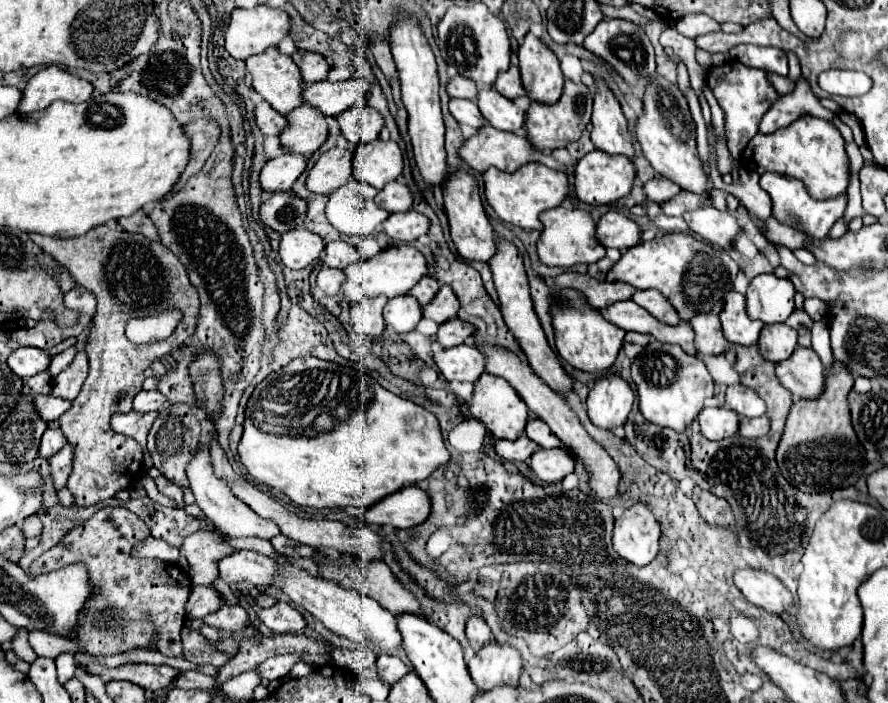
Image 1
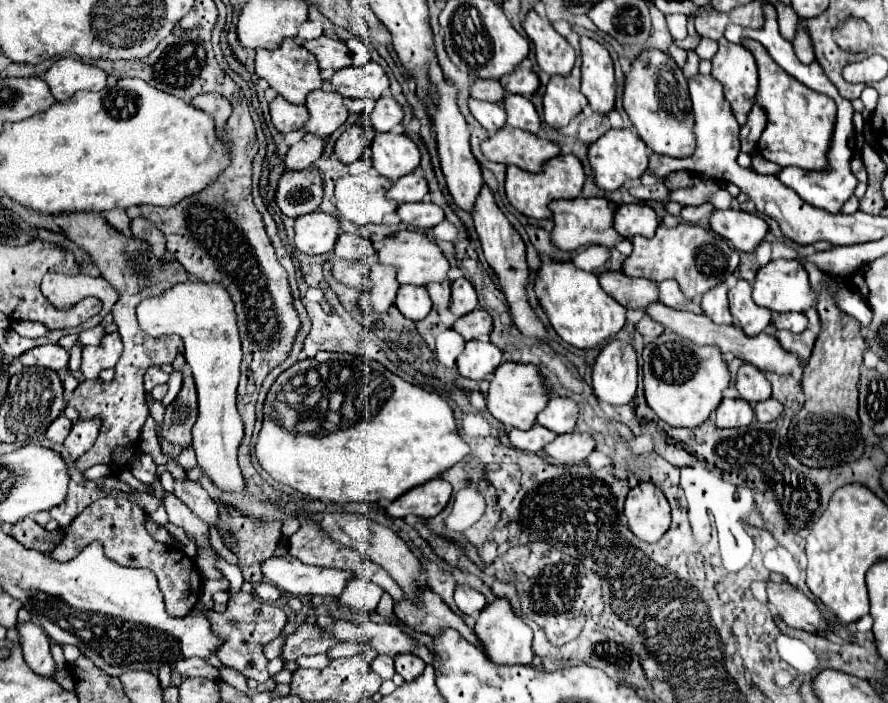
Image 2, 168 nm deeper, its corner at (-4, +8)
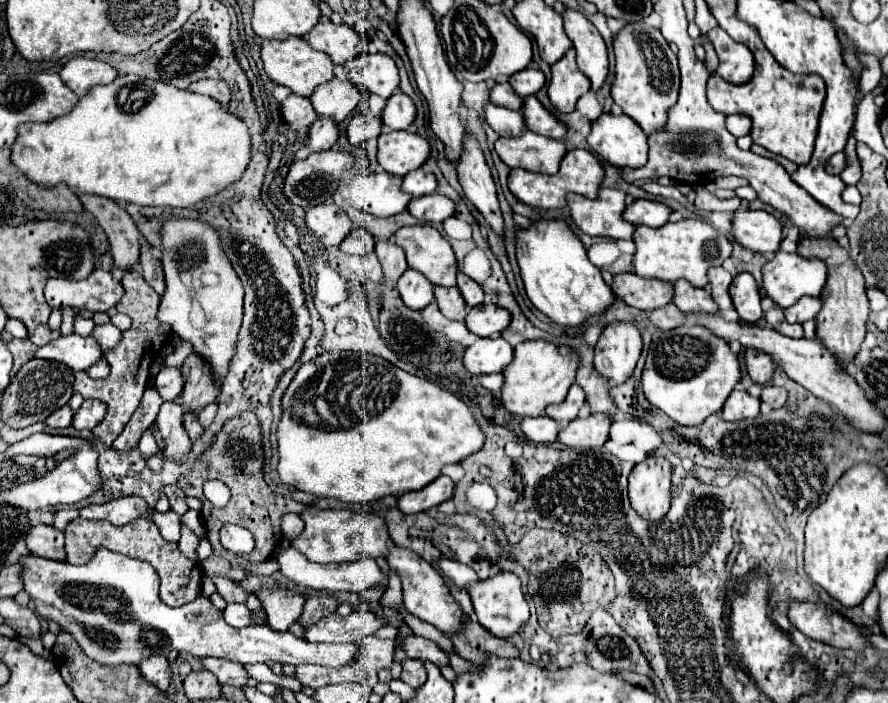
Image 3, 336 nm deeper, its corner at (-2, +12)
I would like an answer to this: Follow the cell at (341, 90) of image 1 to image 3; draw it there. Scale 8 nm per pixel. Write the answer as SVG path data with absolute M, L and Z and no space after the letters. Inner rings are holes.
M360 54L348 60L344 64L346 68L346 78L356 84L368 88L372 94L378 94L382 98L390 98L392 92L398 88L400 78L398 78L398 68L394 60L386 54Z

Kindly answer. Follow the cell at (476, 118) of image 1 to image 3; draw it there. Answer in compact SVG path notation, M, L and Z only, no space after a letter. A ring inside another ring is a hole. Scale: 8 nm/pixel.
M488 102L484 106L484 118L490 124L490 128L500 136L518 136L524 130L524 120L518 110L500 108Z

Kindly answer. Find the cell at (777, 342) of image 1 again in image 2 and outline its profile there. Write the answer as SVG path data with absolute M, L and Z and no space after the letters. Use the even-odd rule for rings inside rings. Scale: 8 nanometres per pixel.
M786 312L786 314L778 314L772 324L778 330L790 330L794 334L800 334L806 328L808 318L804 314L800 314L800 312Z

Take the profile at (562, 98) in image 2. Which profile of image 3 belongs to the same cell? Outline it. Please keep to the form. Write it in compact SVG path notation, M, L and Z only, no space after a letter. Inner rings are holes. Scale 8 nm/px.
M568 52L552 66L548 98L556 112L568 114L576 108L578 98L590 90L588 78L576 68L576 52Z

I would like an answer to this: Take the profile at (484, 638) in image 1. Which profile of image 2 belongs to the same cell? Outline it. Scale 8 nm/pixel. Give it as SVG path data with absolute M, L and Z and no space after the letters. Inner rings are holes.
M458 584L456 586L456 590L454 590L454 602L456 602L456 606L464 612L464 614L468 614L468 616L478 616L478 612L486 606L486 600L484 600L484 596L478 592L478 590L474 590L474 588L470 588L470 586L464 586L464 584Z

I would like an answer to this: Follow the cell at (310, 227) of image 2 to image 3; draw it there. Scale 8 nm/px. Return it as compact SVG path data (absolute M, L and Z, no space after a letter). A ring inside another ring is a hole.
M324 202L306 210L308 230L320 240L324 246L338 246L348 232L352 230L352 220L346 216L342 208L332 202Z

